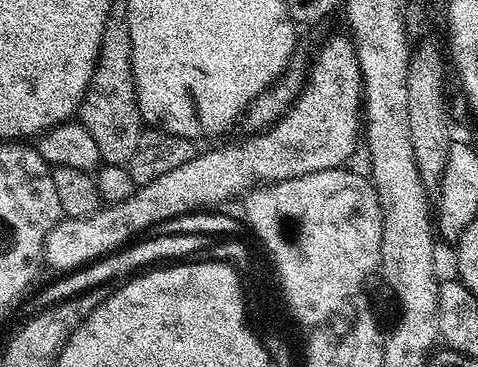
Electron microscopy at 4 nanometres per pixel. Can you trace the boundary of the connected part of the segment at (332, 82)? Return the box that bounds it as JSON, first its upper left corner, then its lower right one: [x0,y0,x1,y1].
[45,34,362,274]

